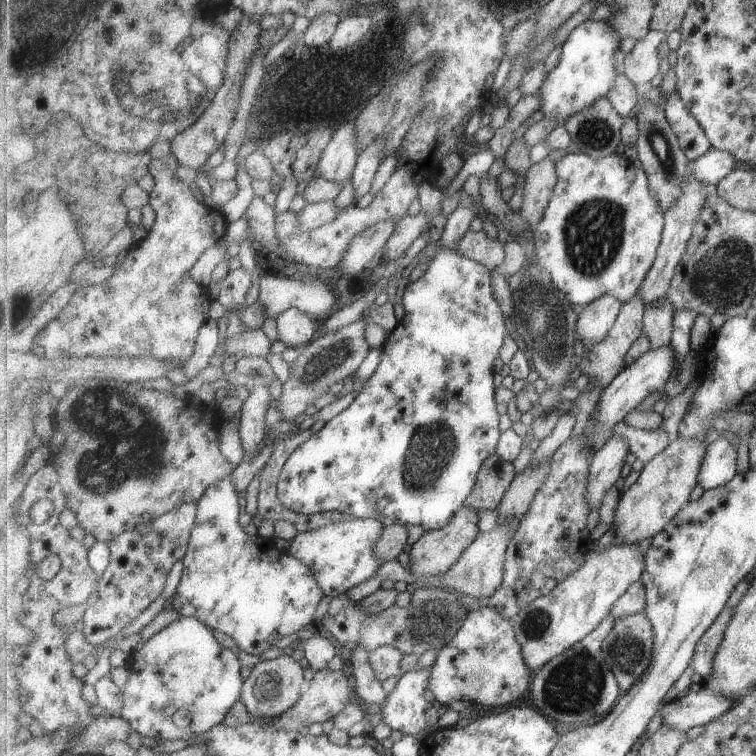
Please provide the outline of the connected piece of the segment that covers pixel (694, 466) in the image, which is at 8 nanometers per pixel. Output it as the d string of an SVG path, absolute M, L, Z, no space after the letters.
M680 437L654 460L645 464L637 481L620 494L613 522L617 541L639 543L647 538L654 539L690 504L689 496L697 486L701 464L707 456L707 446L706 440Z

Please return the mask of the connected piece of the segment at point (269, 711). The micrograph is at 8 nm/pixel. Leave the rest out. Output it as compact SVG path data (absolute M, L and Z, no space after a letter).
M287 653L277 659L268 659L257 663L245 681L241 699L249 713L257 721L274 716L279 718L284 713L288 713L295 704L298 704L307 685L303 666Z

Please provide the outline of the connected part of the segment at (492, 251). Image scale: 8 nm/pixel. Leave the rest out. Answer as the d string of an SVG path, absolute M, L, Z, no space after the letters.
M471 230L452 245L452 248L462 256L478 261L493 271L502 269L506 261L506 246L507 244L499 242L498 239L489 237L485 230L479 232Z

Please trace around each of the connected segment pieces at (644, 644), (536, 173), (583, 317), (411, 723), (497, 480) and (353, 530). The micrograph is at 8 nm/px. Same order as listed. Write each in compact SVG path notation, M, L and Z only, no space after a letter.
M642 611L635 615L617 619L615 628L603 642L603 657L613 674L615 674L622 694L629 692L645 675L647 668L650 668L655 645L654 639L654 625L647 614Z
M545 157L529 170L523 192L522 208L518 211L529 225L536 226L545 216L545 210L555 195L559 181L556 163Z
M604 295L585 308L579 309L577 333L586 351L608 338L624 303L614 295Z
M431 667L427 669L416 668L413 671L405 672L404 676L398 680L396 687L388 697L387 703L381 708L382 721L392 730L419 738L423 732L428 732L427 736L437 730L436 725L440 720L439 710L433 708L433 704L425 698L425 692L430 686L431 672Z
M498 453L487 458L478 475L474 492L467 498L466 506L479 512L495 511L505 499L515 474L515 466L503 460Z
M355 517L346 522L332 523L313 531L300 533L291 541L287 552L311 568L318 578L323 593L333 599L339 594L349 593L353 588L378 574L385 562L376 556L375 548L379 540L382 540L385 528L379 519Z

